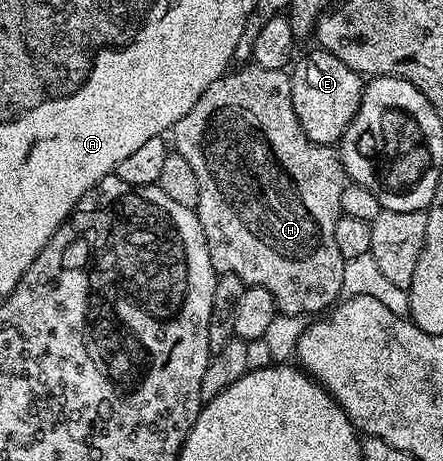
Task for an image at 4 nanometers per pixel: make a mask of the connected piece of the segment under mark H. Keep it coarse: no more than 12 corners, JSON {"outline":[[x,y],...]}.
{"outline":[[230,69],[175,123],[217,273],[317,316],[347,184],[285,70]]}

